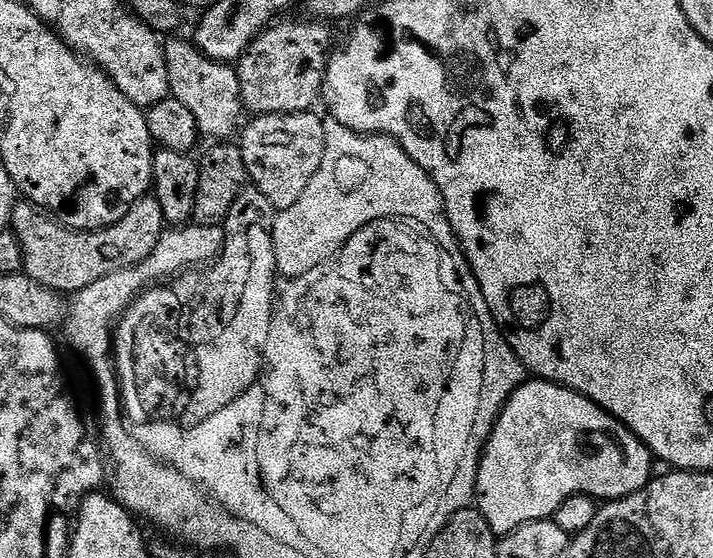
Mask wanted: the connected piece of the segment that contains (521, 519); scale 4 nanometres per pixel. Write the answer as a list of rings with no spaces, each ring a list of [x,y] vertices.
[[[529,378],[504,403],[494,430],[480,453],[474,504],[499,538],[518,530],[518,526],[526,522],[555,517],[558,506],[571,496],[590,496],[607,502],[641,492],[648,486],[648,460],[652,457],[652,451],[625,424],[590,398],[549,380]]]

